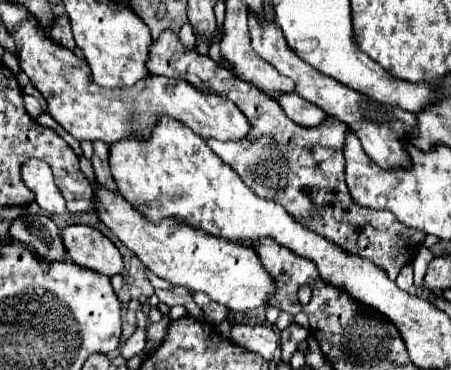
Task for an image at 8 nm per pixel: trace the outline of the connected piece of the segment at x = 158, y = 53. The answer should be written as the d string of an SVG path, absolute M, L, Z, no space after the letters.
M165 29L159 39L153 41L147 69L153 75L183 79L203 91L229 97L251 121L253 139L283 139L283 143L249 143L251 147L247 149L229 149L227 157L219 155L223 163L231 165L231 169L237 171L237 175L255 195L283 205L297 223L301 223L309 231L323 235L325 239L331 239L331 243L337 243L339 247L343 247L343 251L373 261L389 275L389 279L391 273L399 273L403 265L409 265L415 259L425 239L423 231L403 227L403 223L399 223L395 215L391 215L391 211L365 209L351 199L345 183L343 161L343 145L347 133L345 123L329 117L325 123L311 129L295 125L273 97L257 89L255 85L237 79L229 69L219 67L207 55L183 47L179 35L171 29Z

